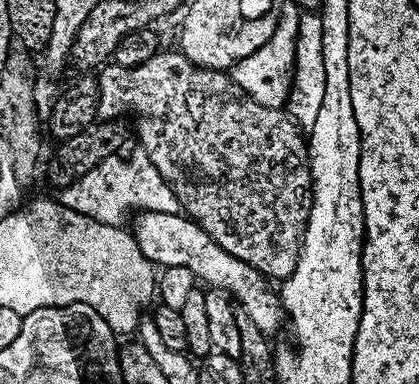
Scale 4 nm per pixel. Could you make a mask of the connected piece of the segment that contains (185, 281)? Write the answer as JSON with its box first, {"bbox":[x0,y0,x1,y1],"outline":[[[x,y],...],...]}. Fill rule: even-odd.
{"bbox":[131,211,285,336],"outline":[[[151,211],[138,212],[134,217],[131,233],[140,252],[155,267],[169,267],[160,272],[155,291],[161,300],[160,306],[170,307],[176,311],[183,309],[187,296],[195,290],[193,274],[205,281],[210,288],[224,291],[240,307],[242,314],[255,323],[262,333],[274,336],[285,314],[281,305],[280,294],[274,289],[270,280],[246,262],[231,257],[208,233],[193,219],[181,213],[161,213]]]}

